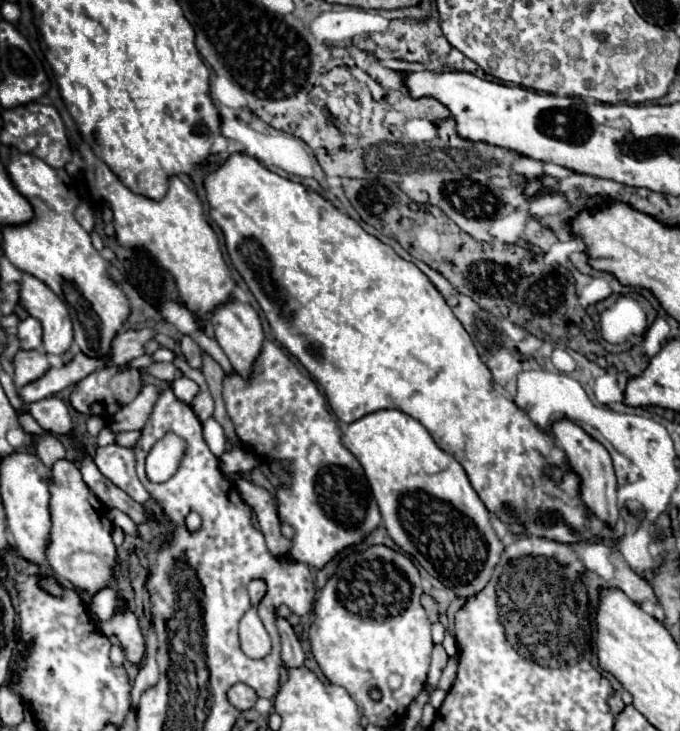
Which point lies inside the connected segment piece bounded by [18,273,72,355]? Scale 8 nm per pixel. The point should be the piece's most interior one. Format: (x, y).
(36, 298)

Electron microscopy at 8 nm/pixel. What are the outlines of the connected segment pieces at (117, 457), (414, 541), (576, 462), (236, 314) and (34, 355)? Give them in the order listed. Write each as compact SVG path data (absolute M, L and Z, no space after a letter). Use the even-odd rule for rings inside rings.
M106 445L98 447L94 461L98 469L102 471L104 477L108 477L116 487L126 491L134 501L146 503L148 501L148 491L142 487L140 479L136 477L134 471L134 451L120 447L120 445ZM98 457L98 459L96 459Z
M380 409L350 423L342 433L342 443L360 461L380 507L382 523L394 543L410 553L430 575L454 589L456 595L472 597L482 591L500 559L500 553L504 551L504 545L496 537L488 519L488 509L470 485L462 465L446 451L438 449L424 425L398 409Z
M568 419L554 423L552 433L556 437L556 445L566 453L570 469L580 479L580 497L582 497L586 509L594 517L604 521L608 527L614 527L618 521L618 505L616 505L616 489L618 487L616 487L616 477L614 477L614 469L612 469L612 461L610 461L608 451Z
M228 301L228 303L224 303L224 305L220 305L212 311L210 323L214 327L214 335L216 335L218 345L222 347L222 351L230 359L234 371L236 373L246 373L246 369L250 369L250 365L254 363L254 357L258 357L258 353L262 349L262 341L264 341L262 323L260 323L260 317L258 317L256 309L248 303Z
M18 351L14 355L14 385L20 389L22 385L34 381L34 377L40 377L48 367L48 357L42 351Z

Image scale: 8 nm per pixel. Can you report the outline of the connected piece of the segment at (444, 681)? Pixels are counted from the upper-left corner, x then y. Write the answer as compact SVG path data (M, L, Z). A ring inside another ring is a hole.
M455 656L450 657L446 667L443 670L439 683L439 688L446 692L448 692L451 689L450 687L452 686L456 678L457 668L458 659Z

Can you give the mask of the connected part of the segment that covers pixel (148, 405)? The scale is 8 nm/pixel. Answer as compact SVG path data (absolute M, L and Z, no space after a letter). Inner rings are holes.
M144 385L144 389L140 391L140 395L124 405L110 421L110 429L114 433L122 433L122 431L140 431L148 421L150 409L154 407L154 401L158 399L158 389L154 385Z

